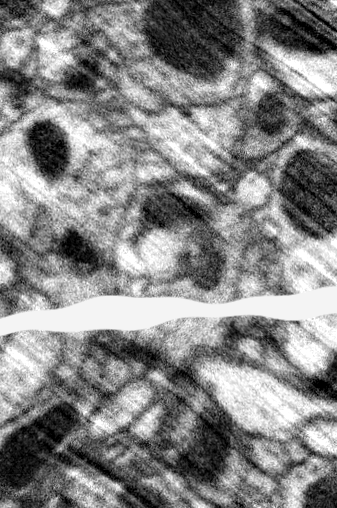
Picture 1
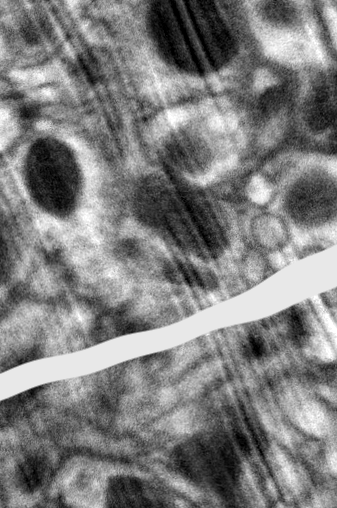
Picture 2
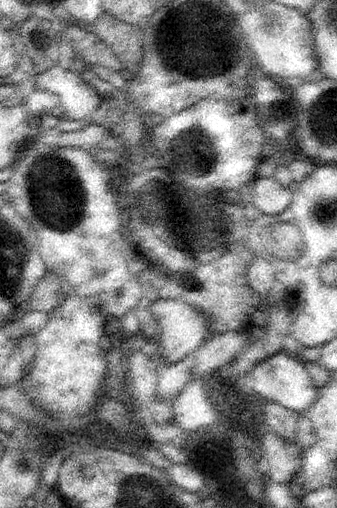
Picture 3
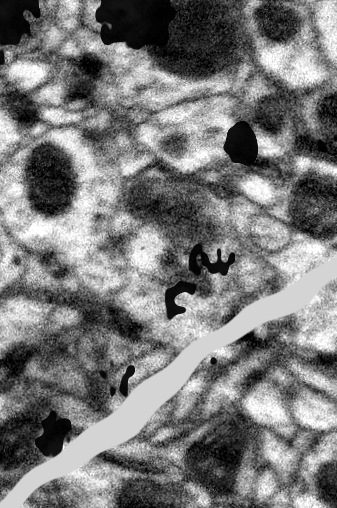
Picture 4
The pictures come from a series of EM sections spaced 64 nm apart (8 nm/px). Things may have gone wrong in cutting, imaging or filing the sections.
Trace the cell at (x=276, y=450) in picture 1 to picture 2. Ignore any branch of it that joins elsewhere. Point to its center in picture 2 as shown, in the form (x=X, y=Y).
(x=294, y=476)

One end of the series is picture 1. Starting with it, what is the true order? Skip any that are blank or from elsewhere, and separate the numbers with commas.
1, 4, 2, 3

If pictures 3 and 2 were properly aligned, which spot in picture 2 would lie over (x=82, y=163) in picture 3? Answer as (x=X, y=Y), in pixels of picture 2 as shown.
(x=78, y=150)

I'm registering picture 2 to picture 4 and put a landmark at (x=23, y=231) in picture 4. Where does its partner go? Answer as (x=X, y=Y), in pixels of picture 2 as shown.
(x=26, y=222)

